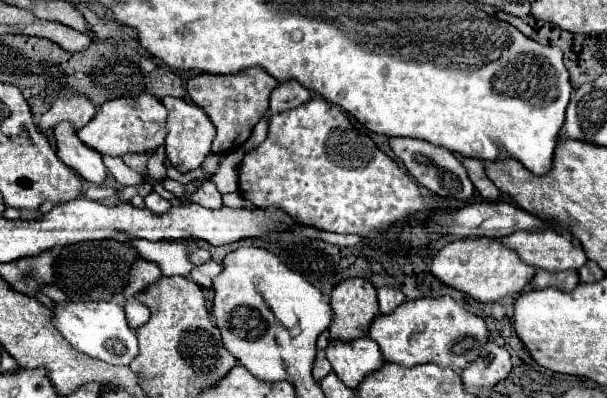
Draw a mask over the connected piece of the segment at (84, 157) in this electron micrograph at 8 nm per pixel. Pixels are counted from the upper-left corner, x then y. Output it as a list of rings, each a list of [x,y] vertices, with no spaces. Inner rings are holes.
[[[62,121],[62,125],[56,125],[54,135],[56,151],[62,163],[72,167],[82,179],[90,183],[104,183],[106,167],[102,163],[102,155],[96,149],[88,149],[86,145],[82,145],[82,141],[78,141],[76,129],[70,123]]]

